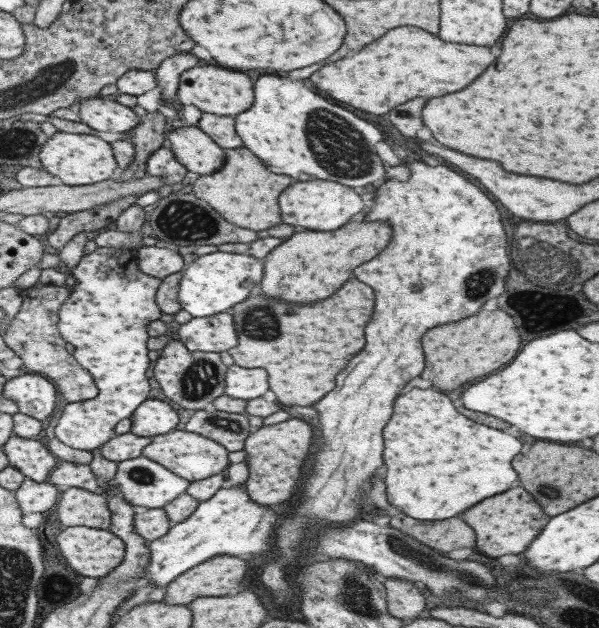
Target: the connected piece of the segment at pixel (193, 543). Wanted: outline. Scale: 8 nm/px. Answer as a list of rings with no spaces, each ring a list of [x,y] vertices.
[[[243,483],[235,487],[219,488],[207,501],[198,502],[197,507],[183,521],[174,523],[171,528],[158,537],[146,543],[148,548],[148,563],[144,565],[142,577],[139,582],[136,582],[135,589],[145,585],[145,583],[154,586],[155,588],[164,588],[173,579],[182,575],[185,571],[195,568],[198,564],[207,562],[207,559],[215,558],[216,556],[229,555],[237,557],[255,556],[258,554],[271,552],[272,544],[268,543],[269,538],[275,534],[275,526],[280,523],[284,515],[275,513],[267,505],[259,505],[249,499],[247,491]]]

